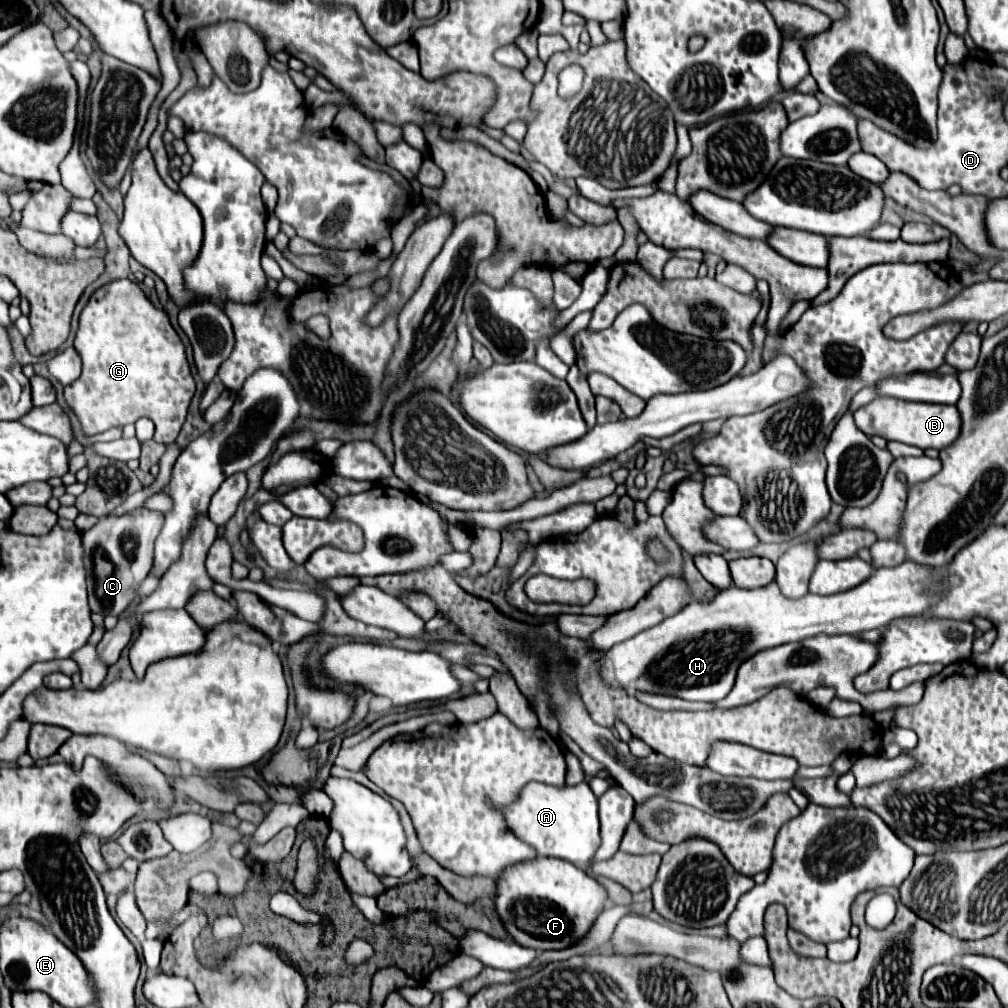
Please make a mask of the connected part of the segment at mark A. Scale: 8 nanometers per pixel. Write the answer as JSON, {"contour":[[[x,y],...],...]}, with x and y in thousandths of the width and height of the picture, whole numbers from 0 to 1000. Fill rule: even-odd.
{"contour":[[[581,776],[569,781],[550,781],[542,777],[524,777],[514,787],[514,793],[498,801],[498,809],[506,824],[530,840],[534,848],[552,850],[581,862],[595,838],[595,816],[593,816],[593,793]]]}

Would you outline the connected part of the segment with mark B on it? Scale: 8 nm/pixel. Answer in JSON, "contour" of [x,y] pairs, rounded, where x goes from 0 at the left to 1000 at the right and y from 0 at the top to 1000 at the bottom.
{"contour":[[[869,394],[861,402],[847,408],[847,418],[853,428],[861,434],[871,432],[879,438],[893,438],[913,445],[937,445],[952,432],[952,410],[948,402],[929,402],[929,400],[903,400],[897,396]]]}

